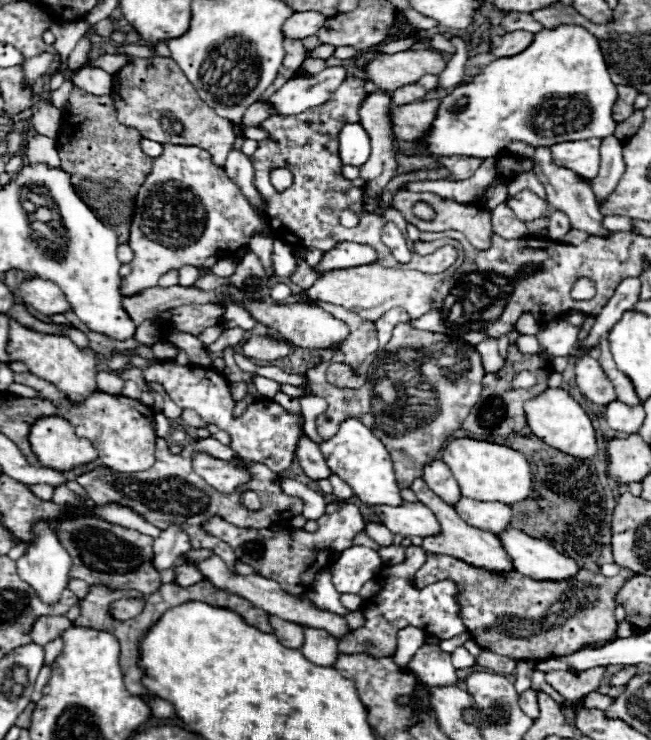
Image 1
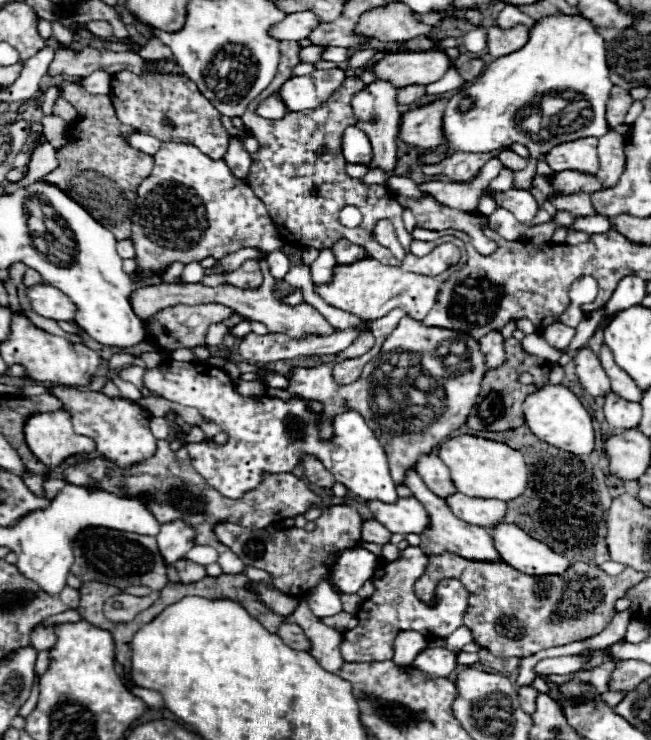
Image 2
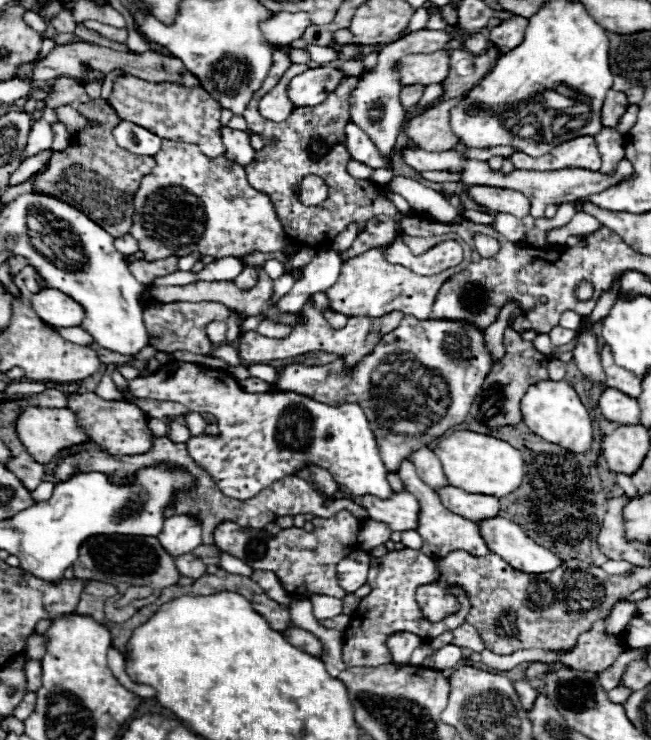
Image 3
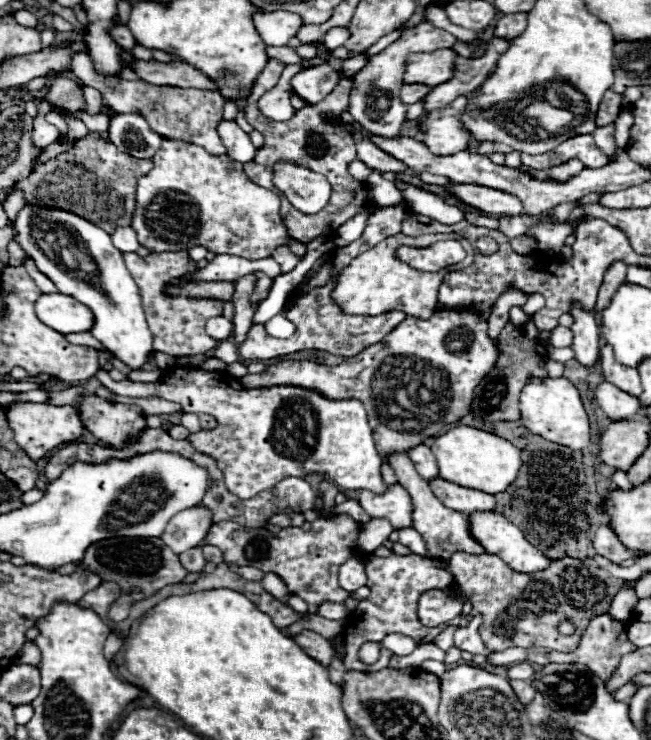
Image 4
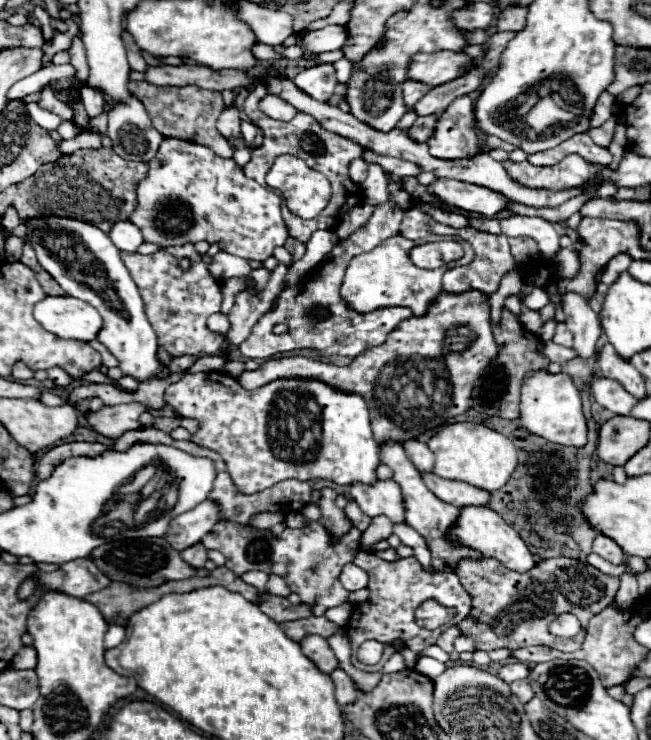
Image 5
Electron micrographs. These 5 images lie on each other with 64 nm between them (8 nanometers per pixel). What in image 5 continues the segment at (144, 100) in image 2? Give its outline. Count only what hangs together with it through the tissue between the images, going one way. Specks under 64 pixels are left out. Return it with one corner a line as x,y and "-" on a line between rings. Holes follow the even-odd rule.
78,36
74,38
72,48
68,50
68,54
70,54
70,64
76,70
76,78
86,84
86,80
88,80
88,62
86,62
86,52
84,52
82,40
-
128,82
128,90
132,96
140,98
144,108
148,110
148,116
152,120
152,126
160,130
166,138
178,138
178,140
188,140
194,144
208,146
214,154
232,158
234,150
228,144
228,140
216,130
216,120
220,112
224,110
222,94
212,92
212,90
202,90
196,86
154,86
148,82

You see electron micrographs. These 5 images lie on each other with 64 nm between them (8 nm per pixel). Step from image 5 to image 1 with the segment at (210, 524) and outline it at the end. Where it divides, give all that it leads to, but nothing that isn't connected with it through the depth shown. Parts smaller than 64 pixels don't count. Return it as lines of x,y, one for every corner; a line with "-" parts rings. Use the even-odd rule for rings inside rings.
168,526
162,530
162,534
154,540
154,558
152,564
156,570
172,568
172,564
178,560
180,554
190,550
190,540
184,530
178,526

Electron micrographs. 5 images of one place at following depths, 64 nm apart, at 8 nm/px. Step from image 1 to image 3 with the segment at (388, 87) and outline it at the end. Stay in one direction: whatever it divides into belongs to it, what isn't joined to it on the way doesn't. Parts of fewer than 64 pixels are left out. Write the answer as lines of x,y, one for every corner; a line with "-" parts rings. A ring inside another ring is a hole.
438,50
436,54
408,54
404,56
396,68
400,74
400,84
436,84
448,78
448,62
450,56
446,50

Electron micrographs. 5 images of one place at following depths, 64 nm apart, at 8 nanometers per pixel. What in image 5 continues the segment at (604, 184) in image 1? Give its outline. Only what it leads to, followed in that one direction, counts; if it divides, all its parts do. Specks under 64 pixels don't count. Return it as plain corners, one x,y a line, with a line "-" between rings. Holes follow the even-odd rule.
610,118
604,126
592,128
588,134
590,134
590,138
592,138
598,146
608,148
610,142
612,142
612,136
614,136
614,128
616,128
616,118

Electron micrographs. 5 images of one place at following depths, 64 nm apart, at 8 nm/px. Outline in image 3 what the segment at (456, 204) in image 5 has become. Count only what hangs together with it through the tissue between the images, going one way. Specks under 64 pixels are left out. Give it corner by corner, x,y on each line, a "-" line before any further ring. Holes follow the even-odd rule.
474,186
468,190
470,198
482,204
492,212
508,212
516,218
524,218
530,214
530,200
508,188
494,188
494,186

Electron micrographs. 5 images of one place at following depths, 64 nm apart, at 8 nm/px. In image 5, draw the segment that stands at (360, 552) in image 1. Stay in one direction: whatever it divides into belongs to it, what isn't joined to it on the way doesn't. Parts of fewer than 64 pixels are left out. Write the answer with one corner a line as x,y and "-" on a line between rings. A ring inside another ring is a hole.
350,562
340,572
340,582
342,582
342,586
348,592
354,592
354,590
360,590
360,588
366,588
368,586
368,574
366,574
366,570
362,570
354,562

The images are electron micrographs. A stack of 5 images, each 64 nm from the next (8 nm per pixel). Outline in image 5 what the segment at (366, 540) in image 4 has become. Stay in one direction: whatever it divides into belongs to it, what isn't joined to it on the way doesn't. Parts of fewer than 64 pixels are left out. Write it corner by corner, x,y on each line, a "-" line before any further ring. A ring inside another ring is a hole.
372,518
370,526
362,532
360,538
360,550
372,550
374,544
378,544
380,540
386,540
392,534
392,522
388,522
388,518

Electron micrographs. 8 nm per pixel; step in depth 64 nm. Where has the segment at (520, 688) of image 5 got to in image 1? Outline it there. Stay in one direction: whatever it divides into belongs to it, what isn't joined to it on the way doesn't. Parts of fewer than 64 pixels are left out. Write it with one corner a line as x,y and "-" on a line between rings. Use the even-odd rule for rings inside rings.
526,690
524,694
520,694
520,708
524,710
524,714
528,714
530,718
536,718
540,714
538,710
538,700
536,700
536,690

